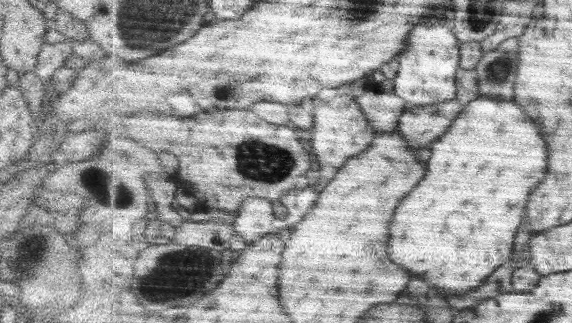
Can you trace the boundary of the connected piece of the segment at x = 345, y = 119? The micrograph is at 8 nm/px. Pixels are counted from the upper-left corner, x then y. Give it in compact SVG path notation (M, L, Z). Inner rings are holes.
M360 80L351 84L356 85L354 94L340 94L338 88L322 89L320 93L314 98L316 107L316 124L314 129L305 133L312 133L312 135L304 135L312 141L314 153L317 156L319 165L337 167L340 169L344 167L352 158L357 158L368 152L368 149L373 147L375 138L378 135L374 123L362 111L359 103L359 97L363 93L363 87L360 87ZM357 85L359 86L357 89ZM362 89L362 91L360 91Z

